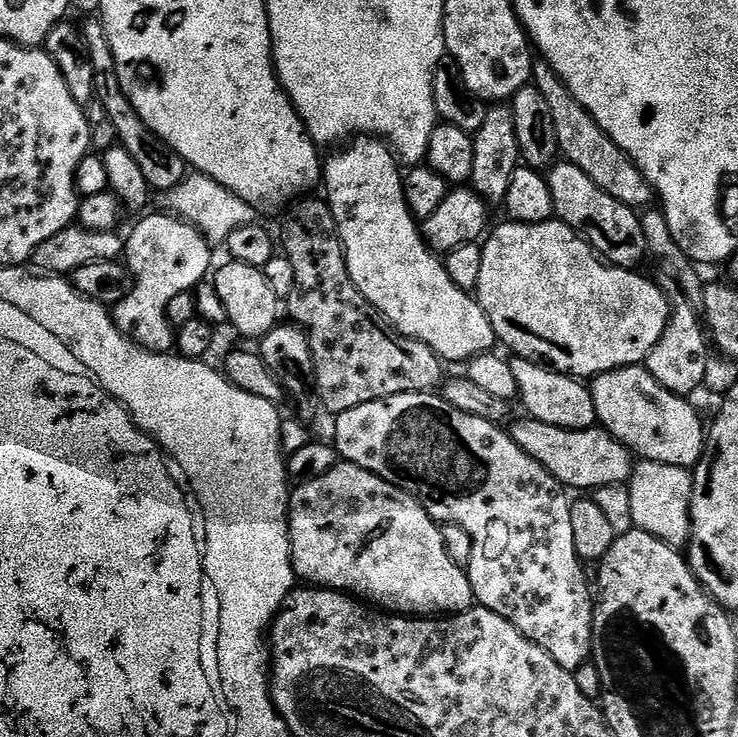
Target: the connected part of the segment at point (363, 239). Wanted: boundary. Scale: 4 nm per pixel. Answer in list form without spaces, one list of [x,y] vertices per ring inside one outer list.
[[[356,138],[344,147],[336,150],[341,150],[341,152],[336,152],[329,160],[327,157],[327,159],[323,161],[322,189],[324,188],[325,193],[323,192],[323,195],[332,208],[332,213],[336,219],[336,225],[340,231],[340,240],[344,244],[346,266],[350,270],[350,278],[354,282],[354,286],[358,286],[358,290],[361,294],[364,295],[364,297],[366,297],[366,299],[369,300],[369,302],[371,302],[403,336],[409,336],[418,342],[422,342],[426,346],[430,346],[430,350],[434,350],[434,354],[439,356],[441,361],[449,362],[448,360],[461,360],[461,362],[467,362],[474,359],[476,356],[480,356],[483,352],[493,351],[498,344],[496,331],[494,330],[494,326],[490,326],[490,318],[482,310],[480,301],[476,299],[472,292],[464,292],[456,285],[454,278],[450,278],[450,274],[446,270],[443,259],[428,247],[428,243],[424,240],[421,225],[413,218],[410,214],[410,210],[406,206],[402,168],[398,163],[397,157],[394,155],[393,149],[379,138]]]

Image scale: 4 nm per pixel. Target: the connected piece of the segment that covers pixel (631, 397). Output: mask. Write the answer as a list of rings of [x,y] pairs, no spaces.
[[[647,367],[615,368],[606,374],[595,377],[590,384],[594,398],[594,410],[599,427],[606,429],[622,446],[626,446],[633,457],[640,460],[653,460],[670,466],[689,470],[695,469],[706,447],[706,424],[688,405],[689,401],[666,390],[650,375]]]

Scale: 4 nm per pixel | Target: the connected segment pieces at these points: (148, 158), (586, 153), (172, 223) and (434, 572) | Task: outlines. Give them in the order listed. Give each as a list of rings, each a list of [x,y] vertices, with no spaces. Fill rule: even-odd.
[[[99,18],[85,20],[88,21],[82,24],[82,31],[86,38],[90,62],[97,74],[94,78],[95,99],[100,100],[102,106],[106,106],[106,114],[110,114],[110,122],[114,122],[116,127],[116,138],[119,147],[124,148],[126,154],[130,154],[130,158],[134,158],[134,162],[138,162],[149,189],[156,191],[157,188],[157,193],[160,194],[169,192],[171,188],[183,182],[184,177],[189,175],[190,169],[173,148],[166,146],[166,142],[162,142],[162,138],[155,136],[146,126],[146,122],[142,122],[142,118],[138,118],[134,106],[130,106],[130,102],[115,75],[116,63],[114,62],[114,54],[110,50],[110,42],[106,38],[104,21]]]
[[[536,62],[532,65],[531,83],[546,98],[546,106],[550,106],[550,118],[554,118],[554,134],[558,134],[559,155],[567,163],[578,166],[586,178],[594,181],[599,188],[606,190],[618,202],[627,208],[644,210],[653,203],[654,193],[652,187],[644,181],[644,175],[634,166],[634,162],[620,149],[609,136],[604,133],[602,126],[594,122],[594,118],[570,94],[570,90],[558,78],[558,74],[550,65]],[[648,204],[648,205],[647,205]]]
[[[175,214],[163,215],[145,215],[140,218],[145,220],[138,221],[132,233],[127,233],[123,259],[128,273],[132,275],[132,289],[126,298],[122,298],[122,302],[111,309],[112,321],[123,336],[133,340],[139,348],[157,354],[171,353],[176,342],[166,306],[170,306],[176,295],[195,289],[207,277],[204,275],[208,267],[209,272],[213,267],[213,249],[207,236]]]
[[[337,463],[334,470],[322,474],[322,478],[314,478],[305,484],[296,484],[288,498],[288,533],[292,539],[292,568],[301,581],[317,588],[331,588],[334,592],[351,594],[369,605],[392,614],[403,614],[413,618],[440,618],[445,614],[467,612],[473,607],[472,587],[468,581],[467,571],[454,562],[450,562],[450,554],[446,554],[446,546],[442,542],[442,534],[436,521],[428,517],[428,512],[410,494],[403,492],[398,486],[362,470],[357,464]]]

